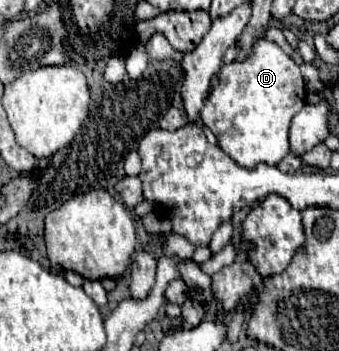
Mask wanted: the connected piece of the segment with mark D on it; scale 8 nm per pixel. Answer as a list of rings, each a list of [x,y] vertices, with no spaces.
[[[258,39],[250,57],[242,63],[228,63],[220,71],[220,83],[206,99],[202,107],[202,123],[216,135],[220,149],[230,155],[240,167],[252,169],[258,163],[276,165],[288,155],[288,127],[292,117],[306,105],[306,85],[300,67],[274,43],[268,39]]]

